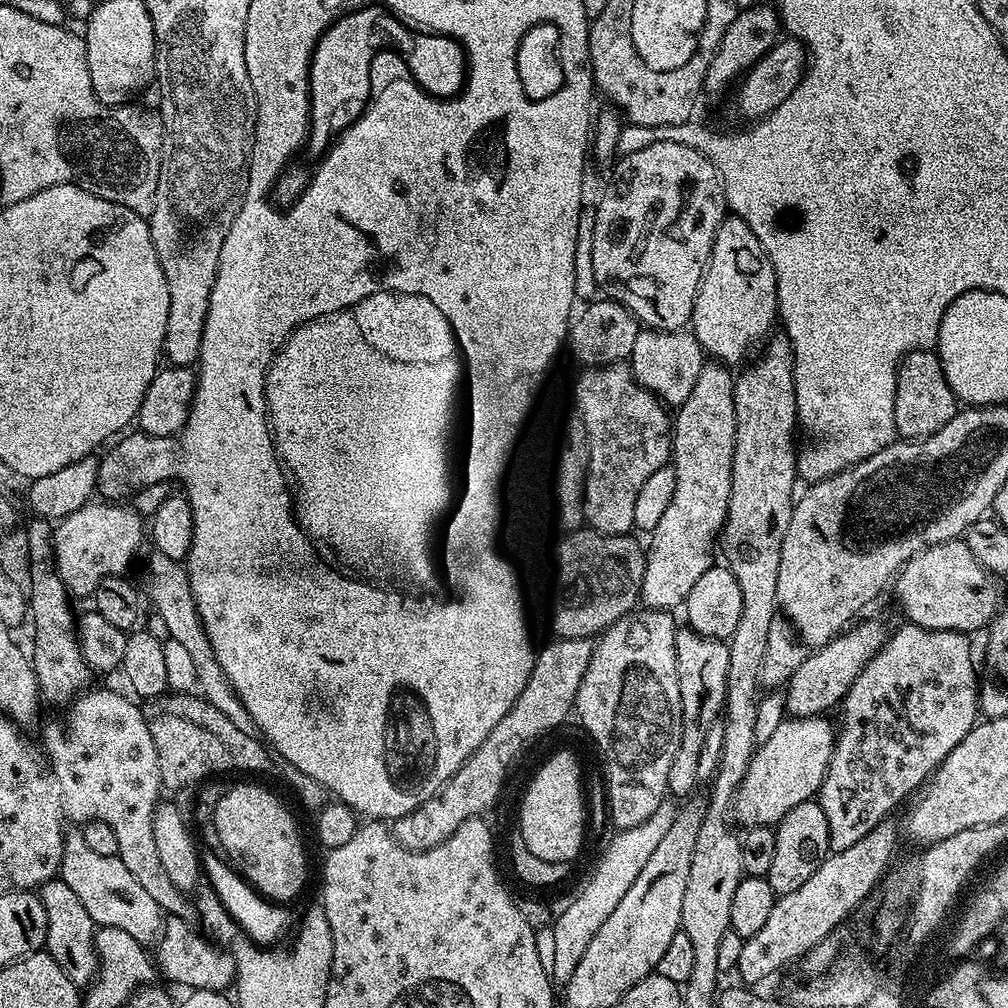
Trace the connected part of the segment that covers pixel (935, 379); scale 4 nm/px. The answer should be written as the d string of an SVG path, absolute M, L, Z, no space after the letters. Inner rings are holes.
M919 348L917 352L907 352L896 370L896 397L894 398L894 418L897 433L905 440L923 440L934 434L958 411L958 401L946 374L942 362L935 351Z

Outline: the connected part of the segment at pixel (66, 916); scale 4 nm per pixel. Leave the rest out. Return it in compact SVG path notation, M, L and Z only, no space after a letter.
M62 879L47 880L40 885L38 895L42 906L46 910L48 919L48 933L44 948L48 955L62 966L62 970L78 986L87 986L96 979L98 961L96 958L96 930L98 925L86 914L86 906L82 906L78 894L66 886Z

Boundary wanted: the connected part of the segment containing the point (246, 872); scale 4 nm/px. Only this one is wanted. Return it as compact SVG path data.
M236 784L227 789L227 795L221 797L219 804L212 811L213 822L215 829L218 830L218 834L222 840L222 847L224 849L224 856L234 865L236 872L240 876L244 877L252 888L256 890L261 896L267 897L268 900L273 902L288 902L286 900L292 900L300 891L304 888L304 883L308 880L308 856L304 853L304 840L300 837L300 828L296 825L296 820L292 817L292 812L271 792L268 788L261 788L260 785L256 784L253 788L243 788L242 785Z

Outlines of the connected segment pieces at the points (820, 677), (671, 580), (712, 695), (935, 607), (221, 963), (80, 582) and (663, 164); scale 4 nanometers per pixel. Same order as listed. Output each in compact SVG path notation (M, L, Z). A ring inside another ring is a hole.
M863 620L853 623L826 646L816 648L814 654L810 654L810 658L806 658L806 662L794 670L784 692L784 707L789 717L824 716L843 701L854 678L888 641L889 625L884 625L880 620Z
M706 362L698 374L698 382L694 382L694 390L690 390L690 398L686 402L678 405L677 414L674 416L672 425L672 455L670 457L670 466L676 472L676 481L674 482L674 498L670 498L670 506L666 506L666 514L658 518L658 526L647 537L646 551L644 554L644 573L642 574L642 586L640 587L639 603L644 608L663 608L665 610L676 610L688 599L690 590L694 590L694 582L706 574L706 570L714 567L712 555L718 552L718 537L721 535L724 519L728 517L728 503L730 502L730 486L732 485L732 463L734 462L734 442L736 441L736 415L734 414L734 376L725 365L719 362Z
M684 626L676 633L676 669L678 686L682 694L682 738L674 763L670 765L668 790L674 797L684 798L698 784L698 754L702 754L702 742L706 742L706 730L717 719L726 694L726 670L730 666L728 645L698 634L694 629ZM692 788L692 789L691 789Z
M962 538L947 540L923 548L921 552L911 556L908 563L900 569L894 580L896 596L904 607L904 612L909 621L923 628L934 630L950 630L951 632L963 632L973 634L987 627L987 624L995 618L1002 607L1000 601L1001 581L983 564L978 562L974 554L970 554L970 546Z
M168 916L164 922L164 931L154 945L154 963L161 977L181 984L184 990L210 990L224 992L233 987L236 979L236 963L231 951L219 948L219 943L211 944L203 940L198 933L192 932L193 925L177 916Z
M93 502L87 504L82 510L70 514L65 520L55 525L52 538L52 550L56 572L62 578L62 582L68 587L73 597L88 596L95 593L98 582L104 576L122 576L129 570L132 559L140 552L144 540L146 544L146 520L136 511L135 507L123 508L120 504L108 504L112 502Z
M659 140L646 150L634 150L634 154L620 156L615 161L616 169L612 172L612 181L596 208L596 221L592 224L592 276L596 284L601 288L603 295L610 300L617 300L622 306L629 308L645 329L657 332L674 332L683 329L692 319L694 310L694 298L698 294L700 279L704 277L704 271L708 265L708 259L714 246L714 234L718 234L718 226L724 221L726 215L726 201L724 187L716 168L709 162L707 156L696 148L691 148L678 142Z

